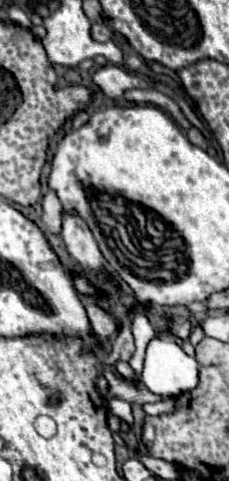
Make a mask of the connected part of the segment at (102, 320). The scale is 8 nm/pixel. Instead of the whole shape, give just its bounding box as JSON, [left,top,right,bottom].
[85,304,117,338]

